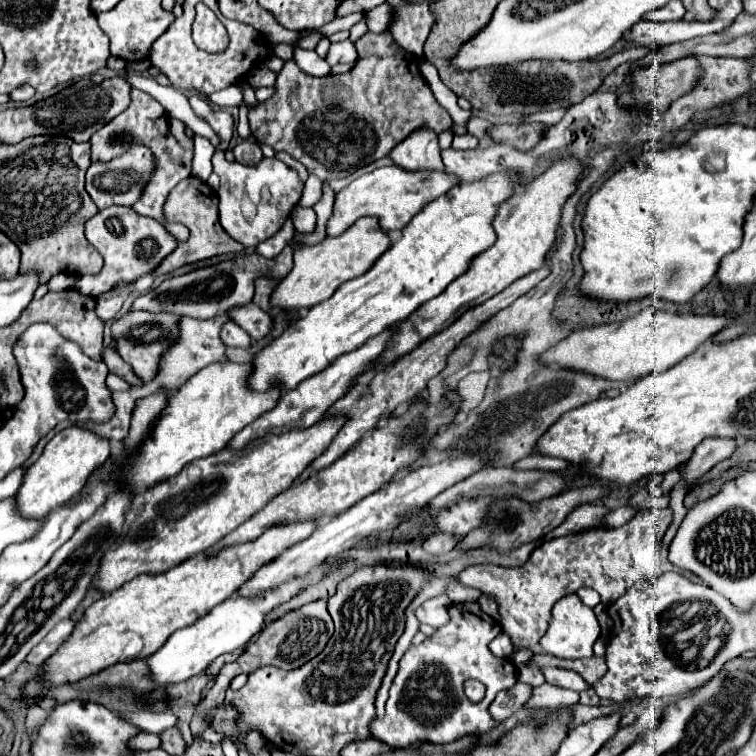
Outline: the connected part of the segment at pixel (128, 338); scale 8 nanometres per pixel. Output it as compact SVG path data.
M147 311L127 313L113 323L111 335L117 341L117 353L135 369L135 373L143 381L149 381L157 377L163 353L171 349L179 339L179 317L173 313L147 313Z

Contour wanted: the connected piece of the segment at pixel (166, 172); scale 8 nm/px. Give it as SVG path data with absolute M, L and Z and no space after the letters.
M131 89L131 103L129 107L119 113L115 119L111 119L107 125L103 125L93 137L91 137L91 159L93 161L107 161L107 159L113 159L117 155L121 155L121 151L125 151L125 147L129 147L131 143L143 143L147 145L159 167L149 183L149 187L145 187L141 199L133 205L133 209L139 213L139 215L147 215L147 217L153 217L161 223L163 221L163 203L169 195L169 191L185 177L191 175L191 159L193 159L193 151L185 151L179 147L179 143L175 141L175 137L171 135L169 131L169 119L167 119L167 113L165 109L161 107L161 103L151 97L149 93L141 91L141 89Z

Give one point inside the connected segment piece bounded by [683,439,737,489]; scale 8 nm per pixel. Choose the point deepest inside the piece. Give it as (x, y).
(709, 452)

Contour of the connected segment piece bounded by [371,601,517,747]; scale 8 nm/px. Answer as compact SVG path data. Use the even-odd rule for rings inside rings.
M465 601L465 603L455 603L449 607L449 617L451 621L443 627L439 627L431 637L427 637L421 645L411 645L405 655L399 661L399 671L393 679L393 685L389 689L389 699L385 705L385 717L375 719L371 723L371 735L391 747L407 747L417 741L433 741L433 743L451 743L457 741L463 735L471 733L489 733L497 723L491 719L487 707L495 699L495 695L501 689L513 687L517 683L517 669L509 659L495 657L489 649L489 643L497 637L501 631L499 623L493 621L487 613L481 611L477 601ZM467 679L479 679L487 691L483 701L471 703L463 691L463 683Z

